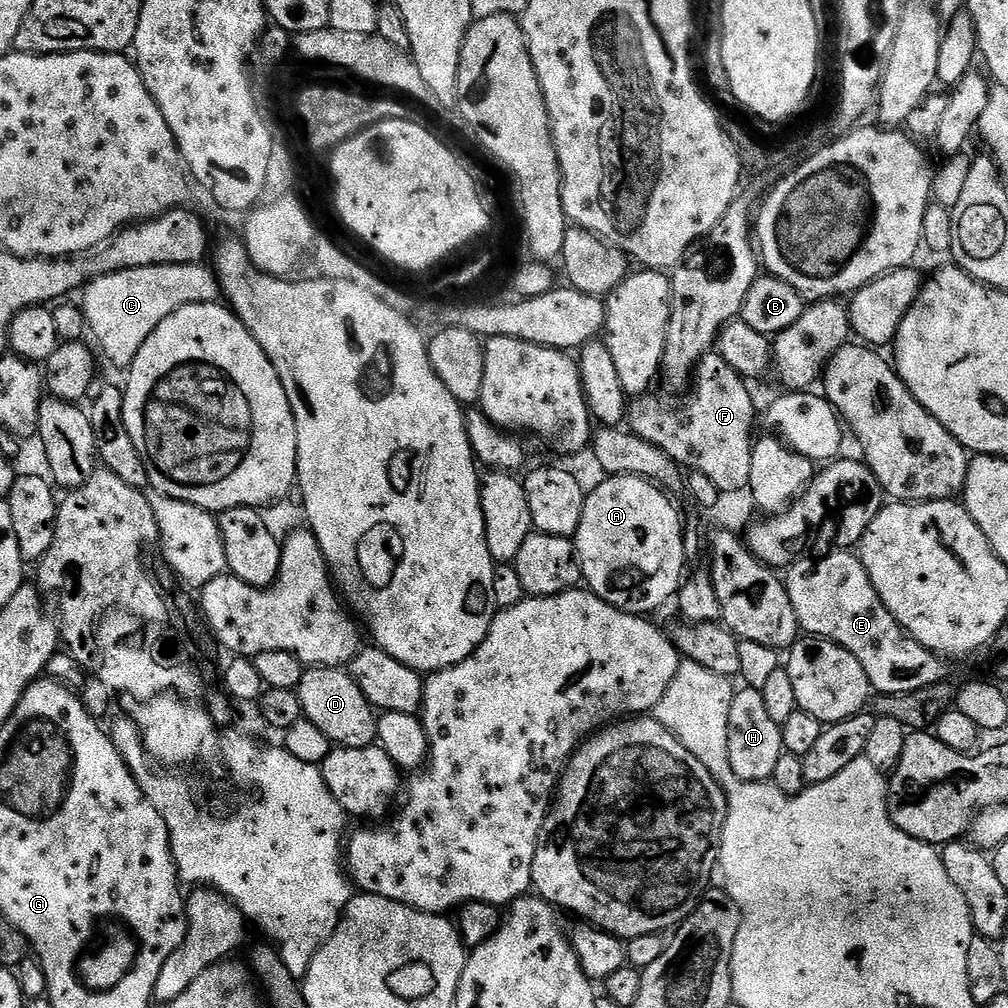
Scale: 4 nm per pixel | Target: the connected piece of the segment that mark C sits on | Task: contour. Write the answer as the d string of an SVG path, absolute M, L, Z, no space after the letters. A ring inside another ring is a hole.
M167 264L166 266L142 266L111 272L89 280L82 289L82 307L88 323L90 336L100 347L99 355L109 360L116 368L132 367L142 342L182 306L191 304L215 304L218 300L218 285L215 275L207 267L194 264Z

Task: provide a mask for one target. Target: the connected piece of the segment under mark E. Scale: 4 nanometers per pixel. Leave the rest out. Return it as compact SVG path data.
M845 550L819 558L801 558L787 569L786 583L801 629L809 637L829 640L854 654L877 693L889 696L922 690L947 677L945 657L926 650L886 610L859 555Z

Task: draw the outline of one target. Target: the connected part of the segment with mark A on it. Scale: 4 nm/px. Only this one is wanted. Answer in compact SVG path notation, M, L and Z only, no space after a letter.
M609 475L596 489L589 491L582 506L582 522L574 537L576 558L580 562L583 583L607 604L635 616L647 617L648 612L671 601L679 592L686 576L683 550L685 521L672 505L673 497L663 487L641 476Z

